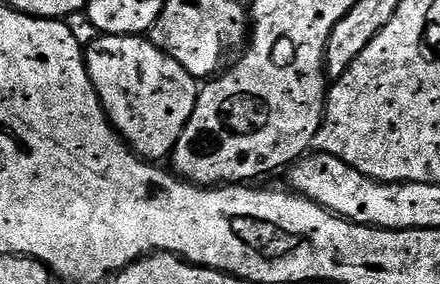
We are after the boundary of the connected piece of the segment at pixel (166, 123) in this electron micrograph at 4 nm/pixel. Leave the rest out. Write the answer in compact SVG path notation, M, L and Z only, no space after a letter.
M99 35L84 52L88 78L92 78L92 86L102 103L102 109L110 124L117 130L130 146L130 151L141 156L147 162L162 162L169 157L178 145L184 126L188 126L188 118L192 118L194 107L200 91L199 81L195 80L180 62L164 54L149 39L142 36L108 36Z

